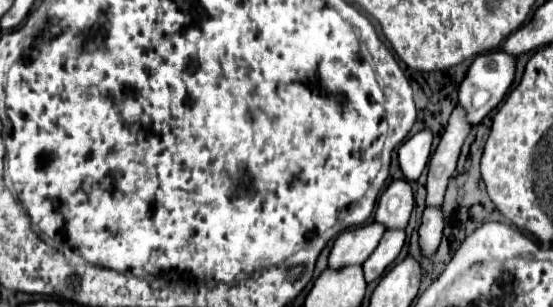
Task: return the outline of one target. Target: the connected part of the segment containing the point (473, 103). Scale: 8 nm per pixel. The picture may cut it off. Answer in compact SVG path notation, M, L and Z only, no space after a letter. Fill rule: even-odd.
M495 50L489 54L481 54L473 60L473 64L467 70L465 80L459 86L459 104L467 110L467 118L471 124L479 124L509 92L513 80L515 80L515 68L517 58L507 54L505 50Z

